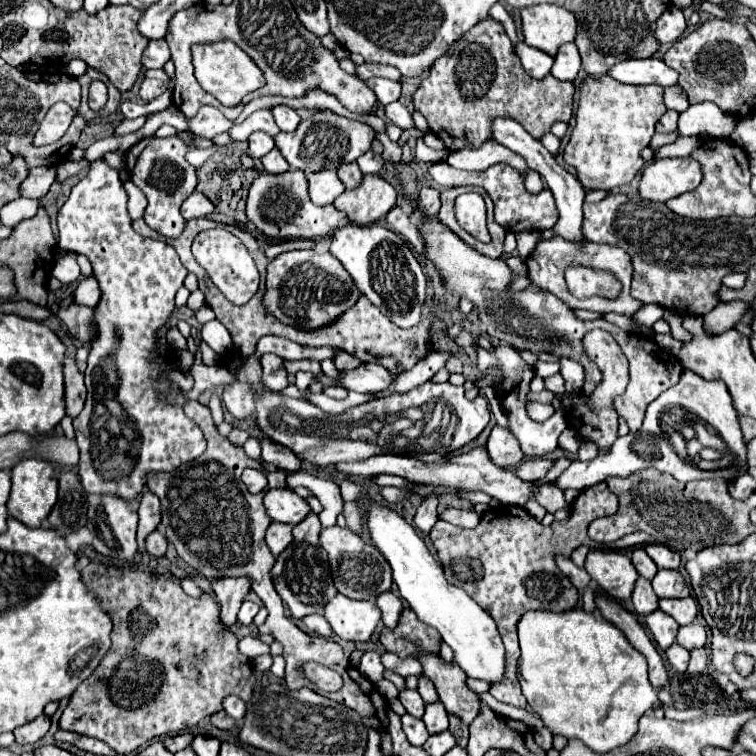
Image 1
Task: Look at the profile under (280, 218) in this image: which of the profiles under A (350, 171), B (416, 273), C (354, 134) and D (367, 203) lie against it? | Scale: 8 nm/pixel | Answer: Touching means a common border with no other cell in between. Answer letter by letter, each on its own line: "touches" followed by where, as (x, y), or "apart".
A: apart
B: touches (339, 228)
C: touches (299, 169)
D: touches (341, 211)

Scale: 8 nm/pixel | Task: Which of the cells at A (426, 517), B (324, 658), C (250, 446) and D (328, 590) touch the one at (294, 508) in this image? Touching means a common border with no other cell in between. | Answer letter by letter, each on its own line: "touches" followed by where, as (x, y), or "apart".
A: apart
B: touches (265, 507)
C: apart
D: touches (302, 519)

